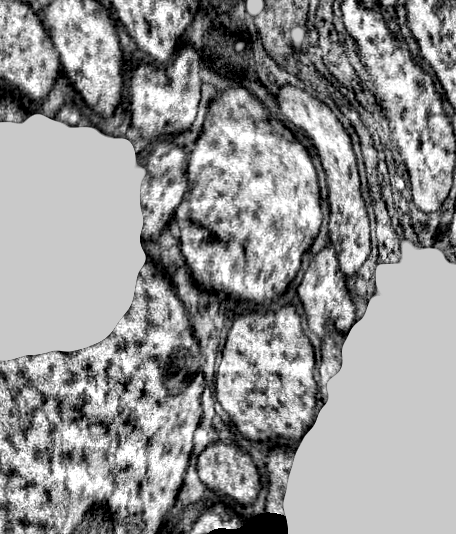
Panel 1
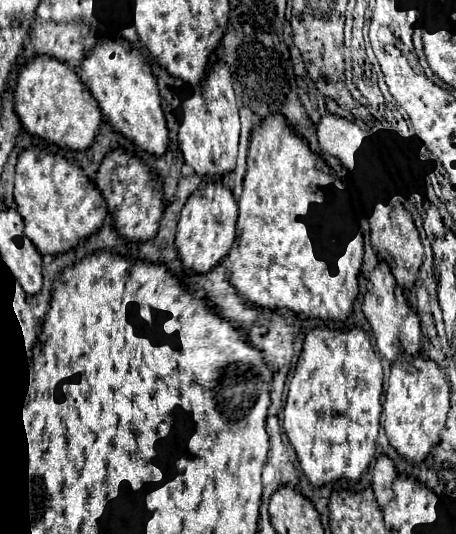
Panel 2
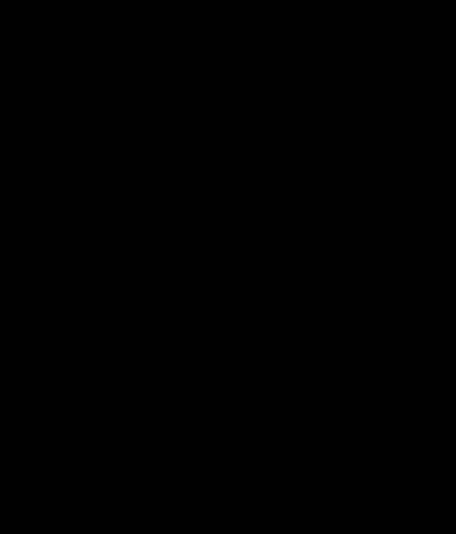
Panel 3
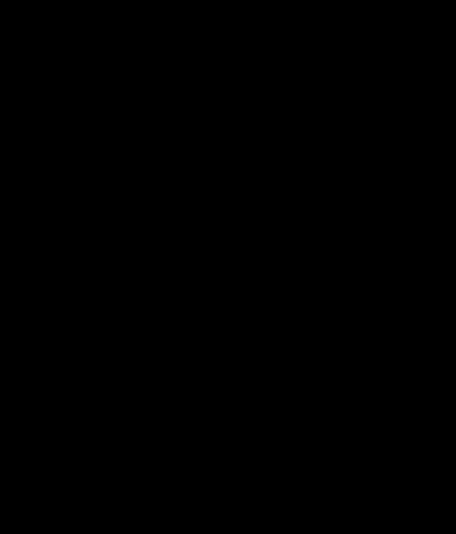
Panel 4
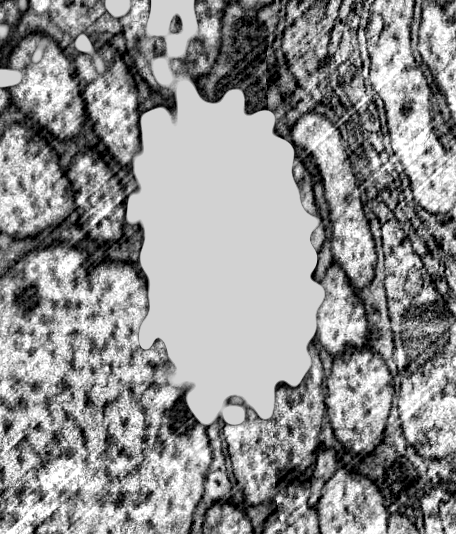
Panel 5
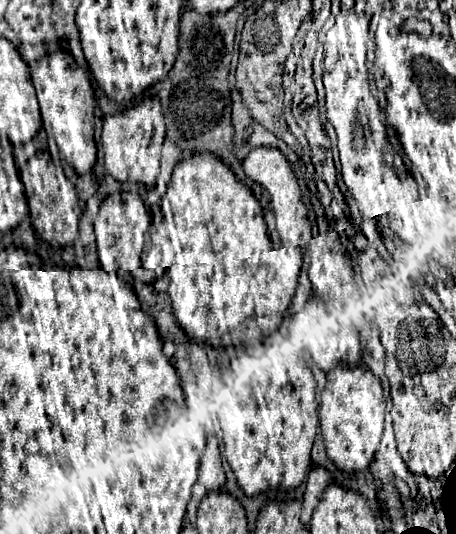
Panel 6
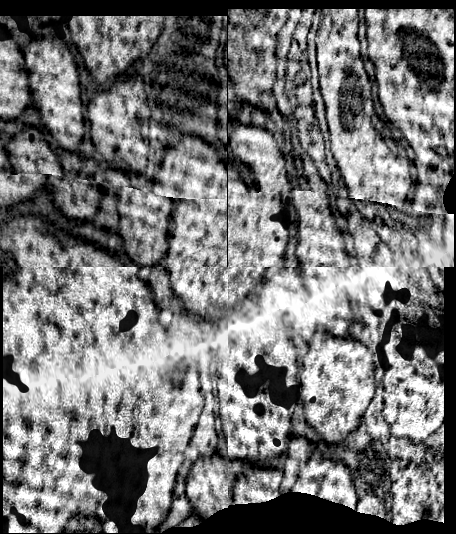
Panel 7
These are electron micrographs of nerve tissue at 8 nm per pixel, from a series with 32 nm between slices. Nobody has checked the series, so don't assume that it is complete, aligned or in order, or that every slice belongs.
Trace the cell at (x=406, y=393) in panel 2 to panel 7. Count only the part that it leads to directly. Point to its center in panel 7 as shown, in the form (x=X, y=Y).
(x=338, y=379)

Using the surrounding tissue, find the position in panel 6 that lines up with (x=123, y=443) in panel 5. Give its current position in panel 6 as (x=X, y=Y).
(x=104, y=446)

